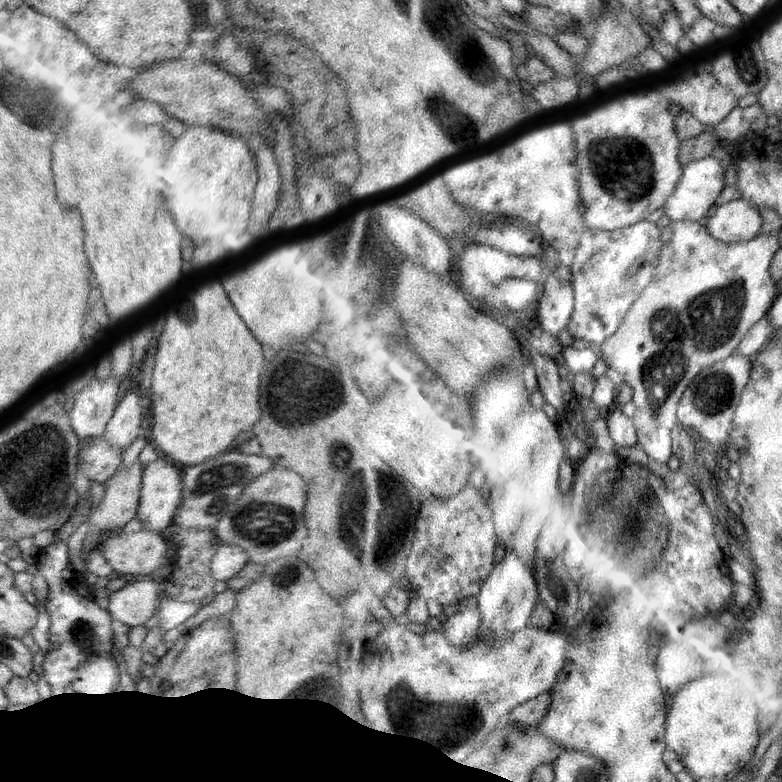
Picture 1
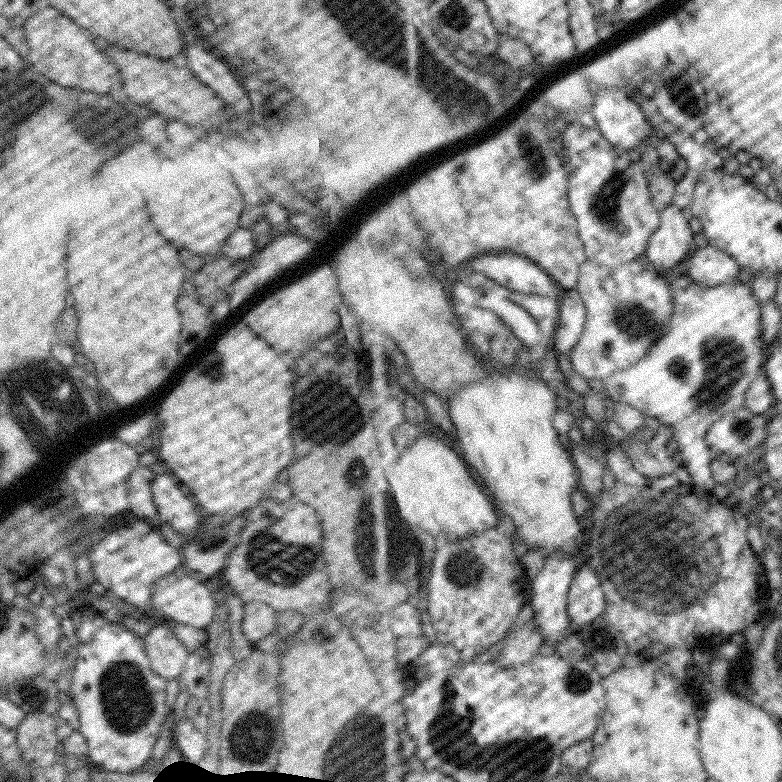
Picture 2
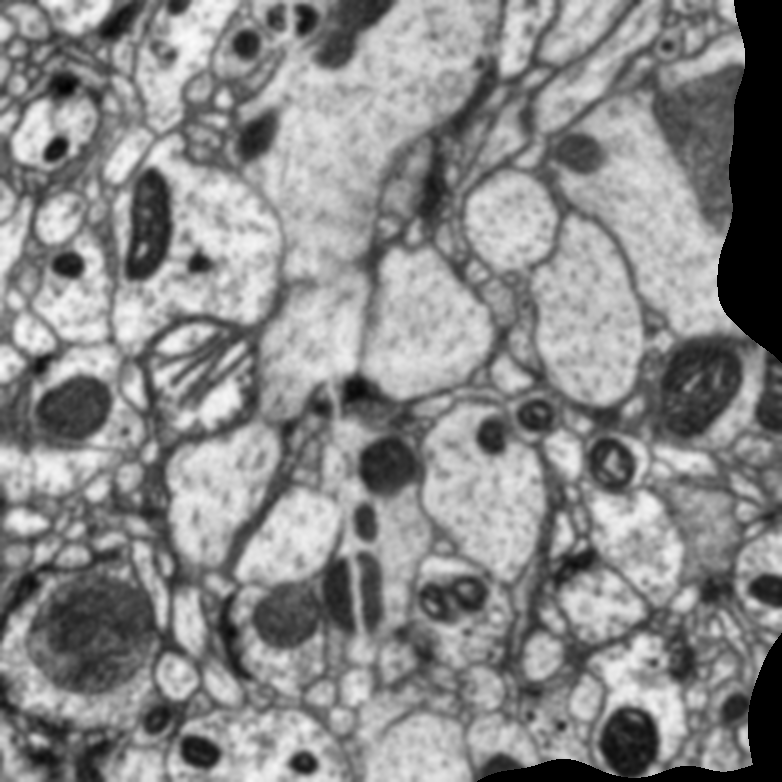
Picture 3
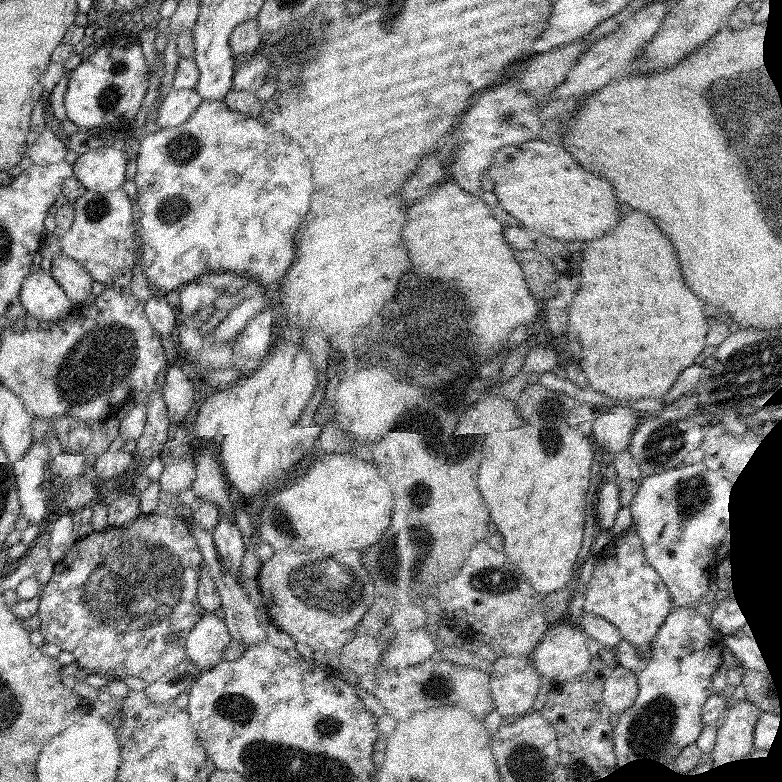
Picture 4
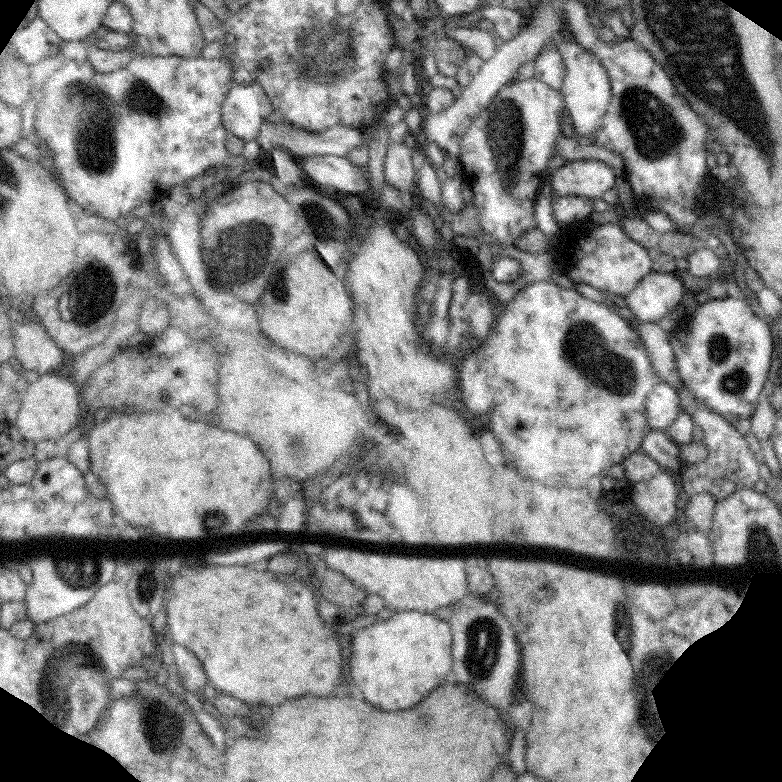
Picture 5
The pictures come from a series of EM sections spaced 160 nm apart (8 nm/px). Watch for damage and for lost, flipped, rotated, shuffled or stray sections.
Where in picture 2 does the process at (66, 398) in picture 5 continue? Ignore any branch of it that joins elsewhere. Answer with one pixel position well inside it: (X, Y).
(183, 601)

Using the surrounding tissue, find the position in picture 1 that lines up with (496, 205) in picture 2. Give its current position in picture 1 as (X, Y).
(513, 156)

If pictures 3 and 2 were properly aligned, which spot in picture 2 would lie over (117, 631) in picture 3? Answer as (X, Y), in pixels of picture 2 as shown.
(631, 553)

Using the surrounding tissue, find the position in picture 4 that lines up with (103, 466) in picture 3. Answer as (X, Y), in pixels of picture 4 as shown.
(132, 419)

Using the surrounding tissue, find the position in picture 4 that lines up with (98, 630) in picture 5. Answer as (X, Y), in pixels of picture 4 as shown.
(743, 448)

